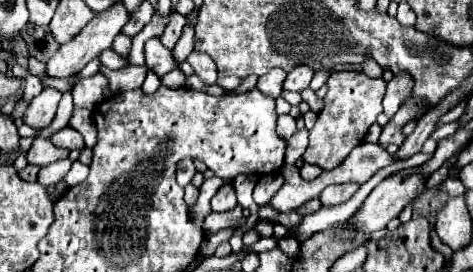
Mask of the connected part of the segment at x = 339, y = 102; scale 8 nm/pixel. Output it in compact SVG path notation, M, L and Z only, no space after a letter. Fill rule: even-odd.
M333 72L327 80L327 96L323 98L325 106L309 132L309 146L303 154L305 162L319 164L323 170L341 164L341 160L363 142L367 128L383 112L381 100L385 96L385 86L387 82L383 78L369 78L363 72Z

